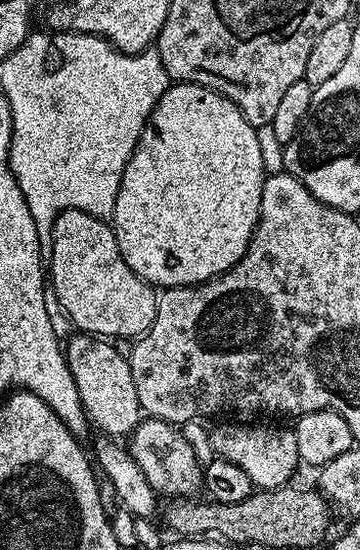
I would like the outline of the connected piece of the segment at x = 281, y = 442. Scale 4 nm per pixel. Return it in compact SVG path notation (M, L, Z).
M226 423L210 431L210 445L219 458L240 466L259 490L287 486L300 465L296 437L288 427L276 429L248 423Z

